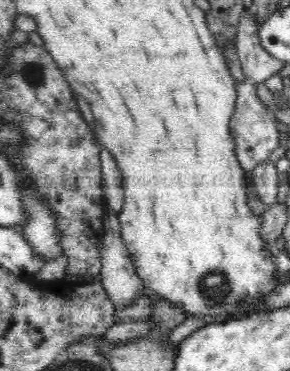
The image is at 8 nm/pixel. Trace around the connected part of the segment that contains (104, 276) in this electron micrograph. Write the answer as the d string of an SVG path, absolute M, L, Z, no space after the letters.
M107 211L103 219L103 246L99 280L115 307L123 309L146 289L133 267L128 249L121 237L121 227L117 213Z

